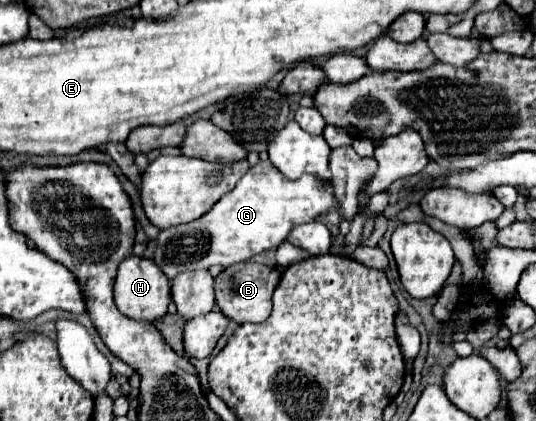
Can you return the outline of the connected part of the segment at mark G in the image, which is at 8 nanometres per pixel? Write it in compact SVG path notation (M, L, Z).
M257 162L239 180L235 190L225 194L207 214L189 224L161 230L155 238L157 248L153 252L153 262L169 280L195 266L207 268L211 264L231 266L245 262L263 250L277 248L293 226L313 222L335 202L331 184L325 186L309 174L299 180L289 180L271 162Z

